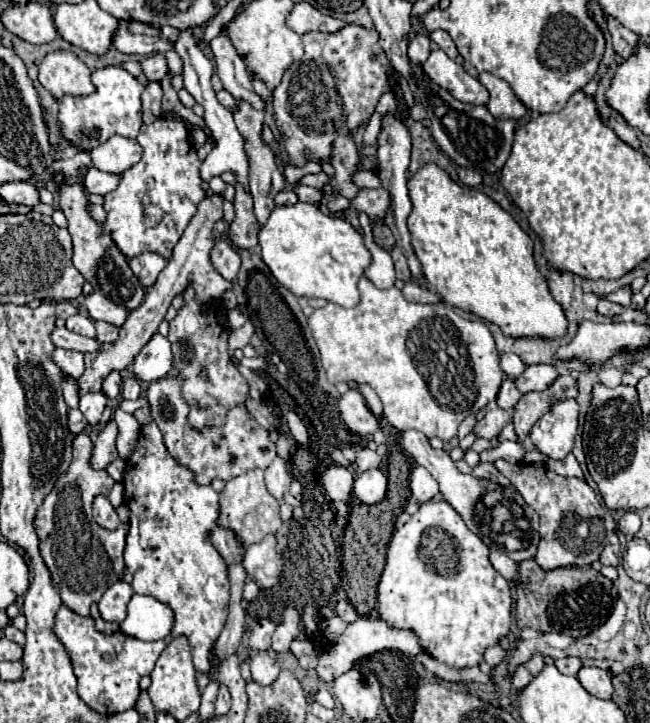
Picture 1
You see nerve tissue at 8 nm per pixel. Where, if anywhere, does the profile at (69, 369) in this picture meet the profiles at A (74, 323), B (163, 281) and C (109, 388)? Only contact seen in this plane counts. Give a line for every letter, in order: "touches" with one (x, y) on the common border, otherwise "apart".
A: apart
B: touches (84, 367)
C: apart

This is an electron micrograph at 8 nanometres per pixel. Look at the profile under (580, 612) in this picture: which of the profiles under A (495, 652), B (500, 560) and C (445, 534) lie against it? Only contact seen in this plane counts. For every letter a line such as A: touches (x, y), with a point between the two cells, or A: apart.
A: apart
B: touches (517, 572)
C: touches (512, 616)

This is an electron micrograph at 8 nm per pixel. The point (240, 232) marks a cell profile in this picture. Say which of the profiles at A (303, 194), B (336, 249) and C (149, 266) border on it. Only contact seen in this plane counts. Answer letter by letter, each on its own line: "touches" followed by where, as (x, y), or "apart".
A: apart
B: touches (257, 238)
C: apart

